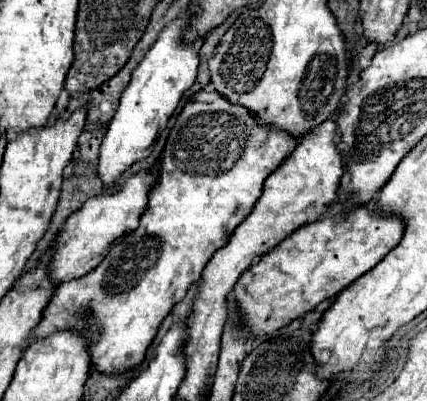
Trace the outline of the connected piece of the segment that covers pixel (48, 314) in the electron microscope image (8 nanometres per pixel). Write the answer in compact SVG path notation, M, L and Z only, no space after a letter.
M201 90L193 94L169 132L159 182L149 192L149 202L141 214L139 228L113 246L105 260L87 276L63 282L55 288L49 304L43 310L41 322L31 334L31 340L47 338L57 330L71 330L77 314L83 312L87 320L87 330L83 334L89 342L89 356L95 372L119 376L139 366L145 360L145 352L157 336L165 316L171 314L179 300L183 300L189 286L201 278L209 258L229 242L233 230L249 216L257 198L261 196L265 178L277 170L277 166L293 152L295 146L295 138L281 130L259 126L253 114L249 114L243 106L231 104L215 90Z

